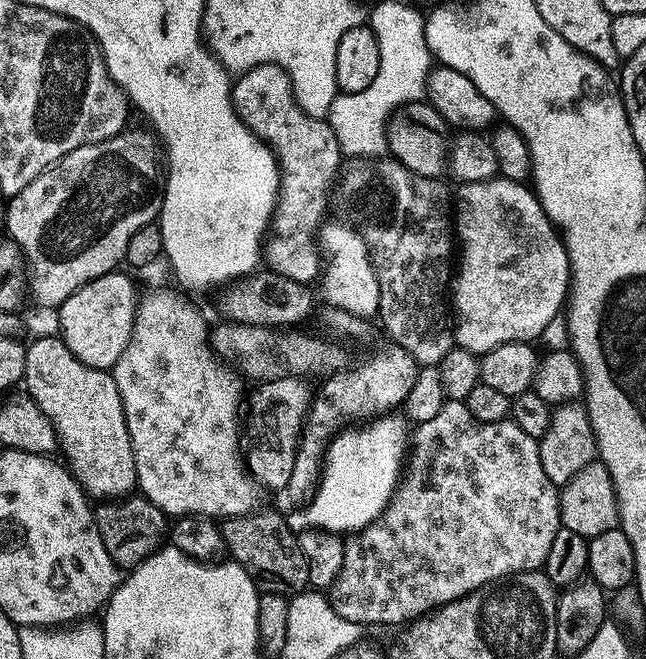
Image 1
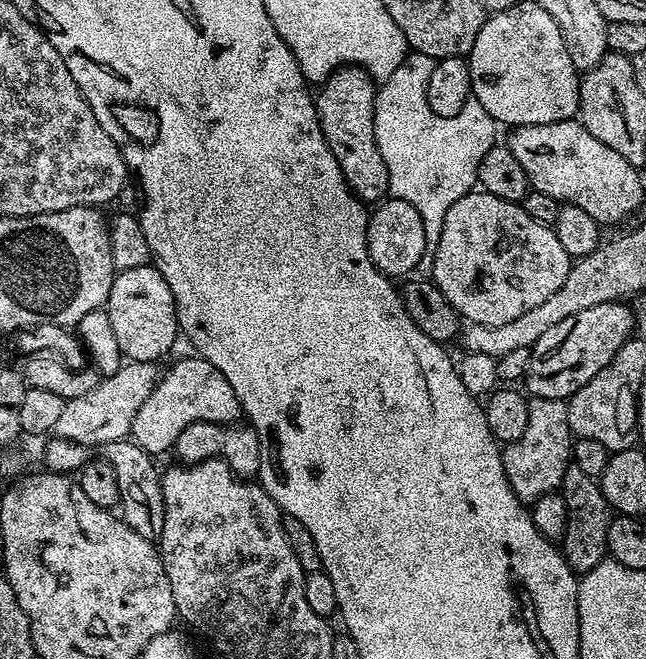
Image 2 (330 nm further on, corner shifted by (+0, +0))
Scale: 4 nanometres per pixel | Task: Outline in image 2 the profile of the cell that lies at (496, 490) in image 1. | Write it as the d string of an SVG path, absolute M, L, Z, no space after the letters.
M533 396L529 399L528 409L530 422L526 422L522 438L505 444L502 448L508 485L512 487L516 497L525 502L537 500L559 489L570 466L574 439L565 401Z

